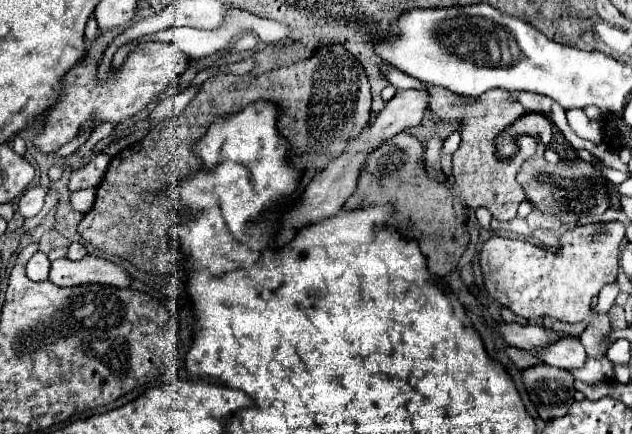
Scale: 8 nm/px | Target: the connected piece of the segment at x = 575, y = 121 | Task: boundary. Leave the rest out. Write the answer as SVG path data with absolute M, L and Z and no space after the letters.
M570 108L570 110L566 110L566 118L568 118L568 124L572 126L572 130L580 138L584 138L584 140L588 140L592 144L602 142L602 130L600 130L598 122L596 120L590 120L584 114L582 108Z

